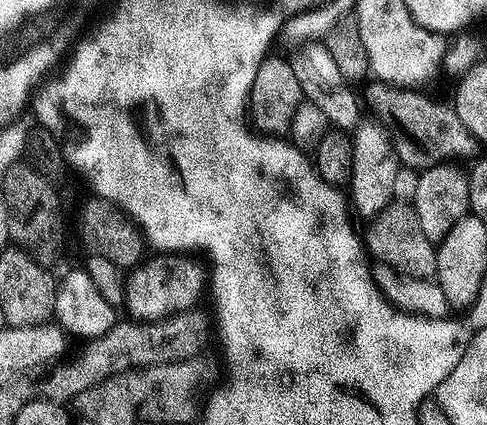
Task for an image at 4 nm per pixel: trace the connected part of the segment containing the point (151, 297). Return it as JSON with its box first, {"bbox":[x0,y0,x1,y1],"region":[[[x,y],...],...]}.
{"bbox":[124,253,206,323],"region":[[[156,253],[151,257],[145,258],[127,272],[124,284],[126,293],[124,294],[125,312],[129,311],[131,318],[137,323],[157,323],[159,319],[165,319],[171,315],[177,315],[179,311],[190,311],[197,306],[200,294],[206,291],[206,273],[195,263],[195,258],[185,257],[180,253]]]}

